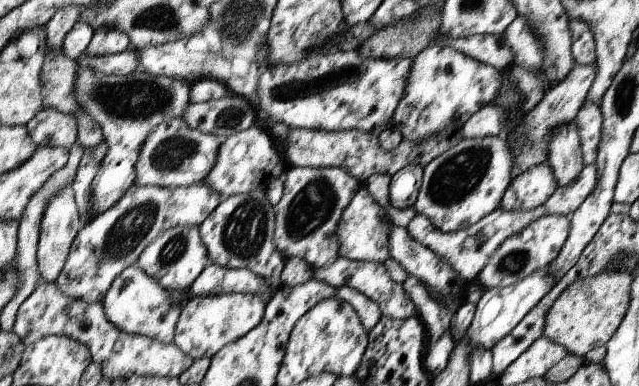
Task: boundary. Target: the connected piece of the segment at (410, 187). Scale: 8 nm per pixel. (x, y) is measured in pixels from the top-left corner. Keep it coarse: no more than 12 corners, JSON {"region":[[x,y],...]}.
{"region":[[417,160],[393,175],[390,205],[412,207],[423,166]]}

